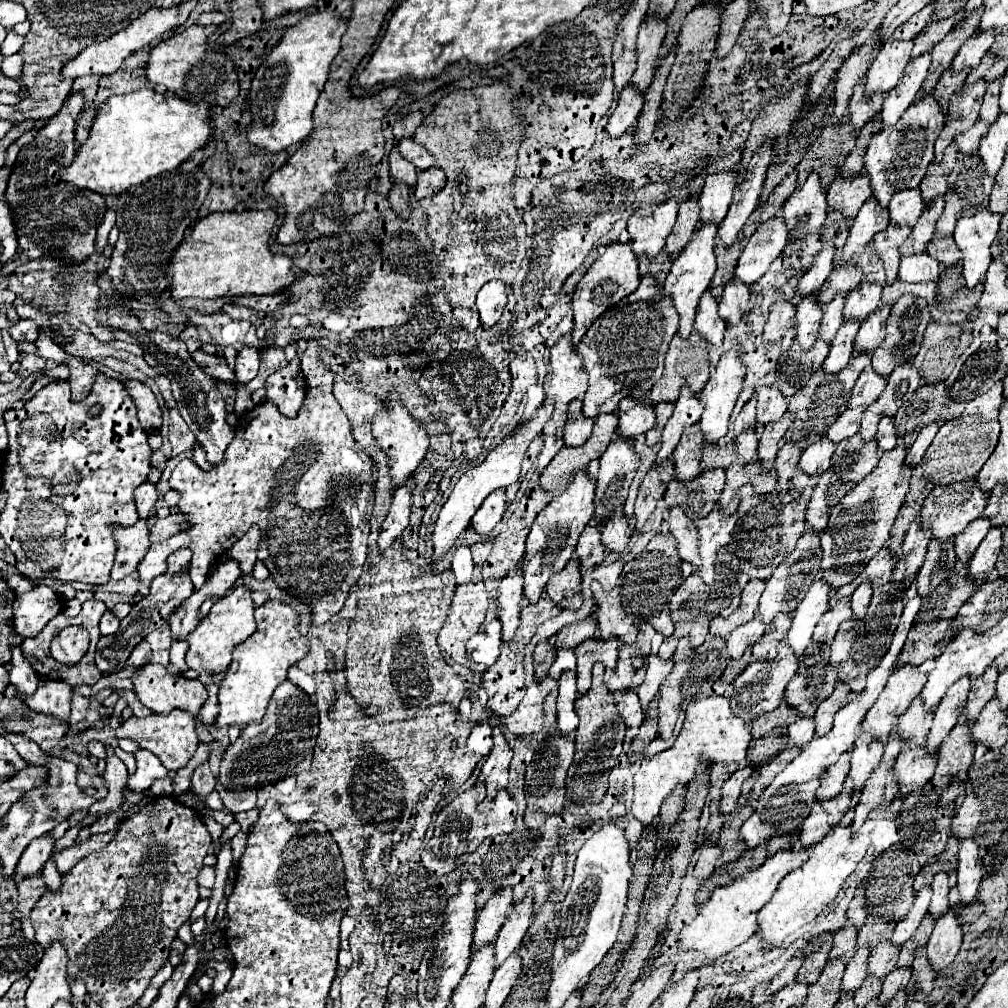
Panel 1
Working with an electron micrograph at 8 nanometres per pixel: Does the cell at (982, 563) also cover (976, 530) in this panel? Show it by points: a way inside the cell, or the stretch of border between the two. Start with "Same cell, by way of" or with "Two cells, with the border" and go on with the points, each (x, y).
Two cells, with the border (968, 564), (992, 526)

